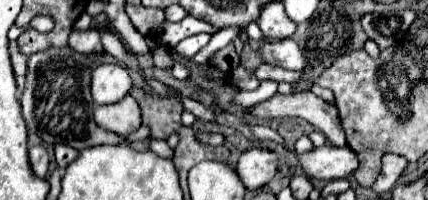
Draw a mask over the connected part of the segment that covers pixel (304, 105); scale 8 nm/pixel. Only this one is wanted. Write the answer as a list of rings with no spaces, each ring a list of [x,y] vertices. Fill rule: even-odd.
[[[277,92],[273,98],[249,108],[249,114],[261,120],[285,116],[303,118],[313,126],[317,126],[333,146],[345,146],[345,132],[341,130],[341,118],[337,108],[333,104],[327,104],[313,92],[301,92],[293,96]]]

